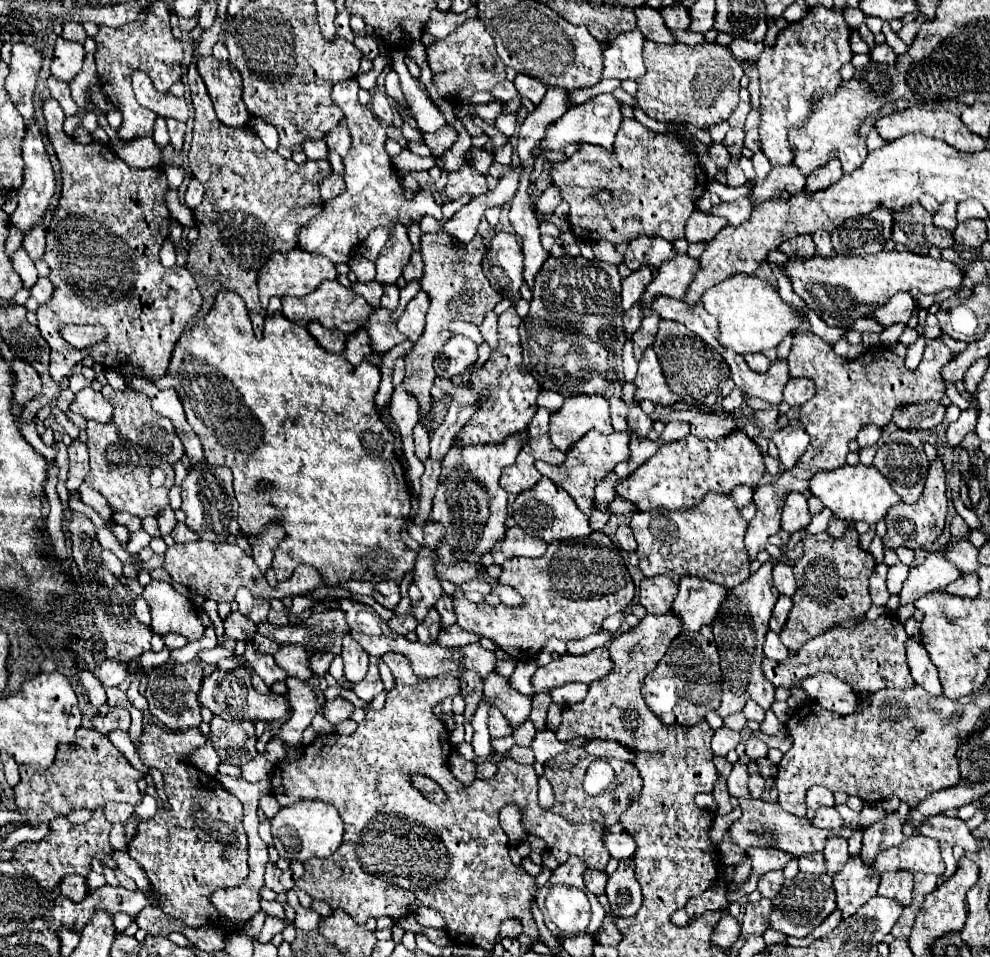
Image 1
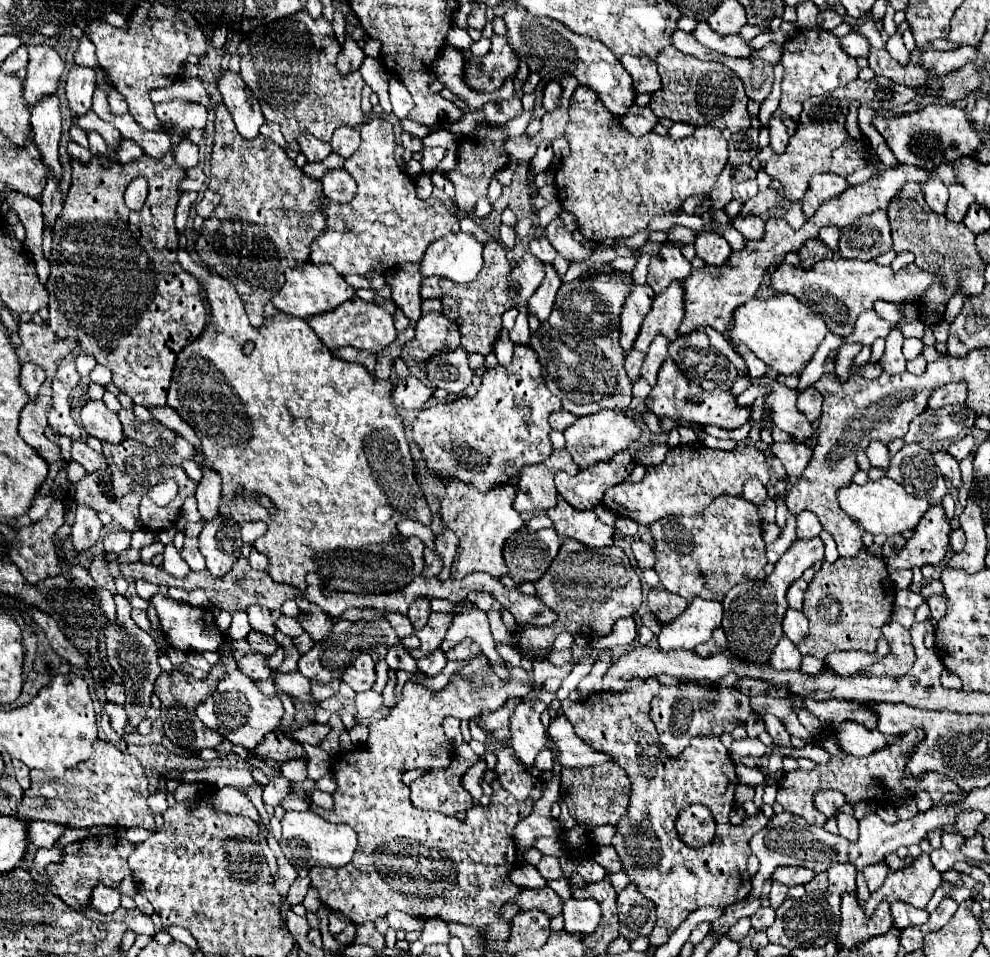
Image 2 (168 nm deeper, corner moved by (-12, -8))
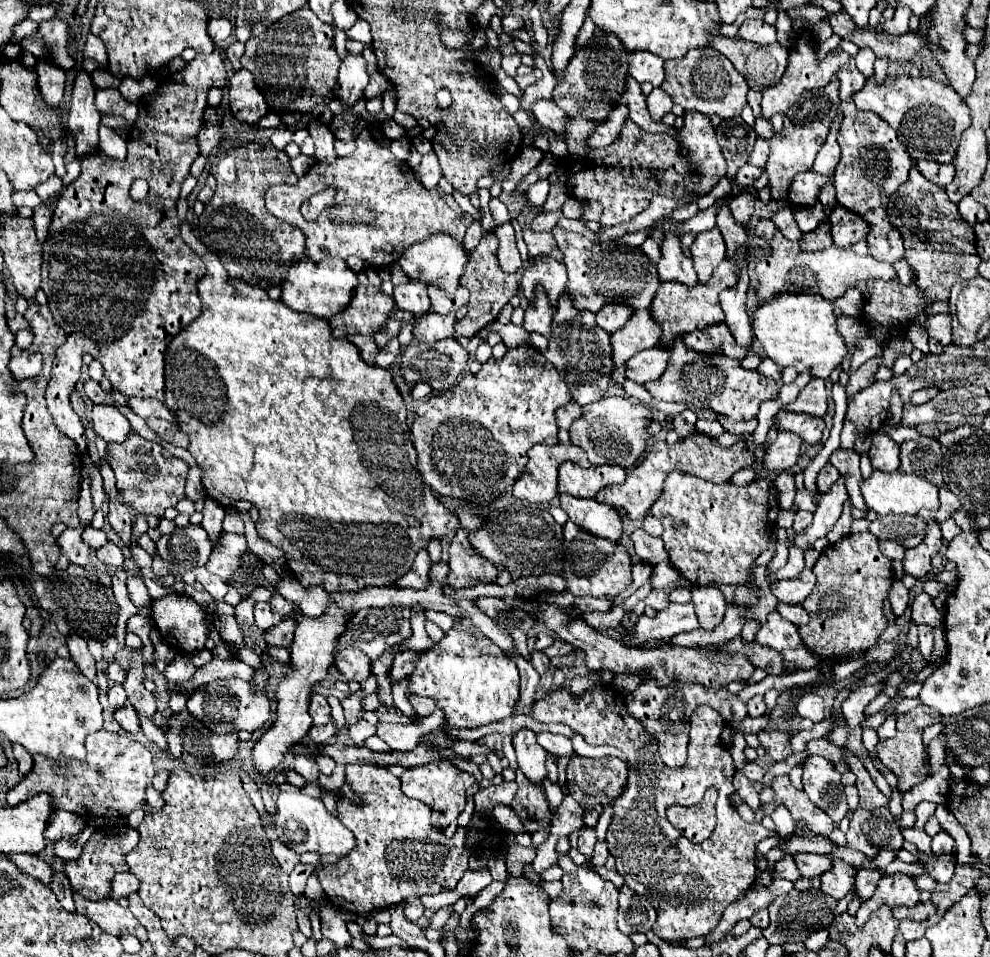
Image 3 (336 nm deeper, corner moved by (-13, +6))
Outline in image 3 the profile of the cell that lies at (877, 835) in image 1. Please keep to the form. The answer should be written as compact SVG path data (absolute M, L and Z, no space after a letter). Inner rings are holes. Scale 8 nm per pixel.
M859 870L857 872L855 890L857 890L857 896L861 902L865 902L873 896L873 890L875 890L879 878L881 878L881 874L877 870Z

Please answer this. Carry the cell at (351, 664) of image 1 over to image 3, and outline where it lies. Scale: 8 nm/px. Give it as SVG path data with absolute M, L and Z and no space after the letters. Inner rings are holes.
M345 648L345 650L337 652L335 668L349 682L351 680L363 682L365 678L369 678L369 662L371 660L365 658L365 654L361 654L361 650L357 650L357 648Z

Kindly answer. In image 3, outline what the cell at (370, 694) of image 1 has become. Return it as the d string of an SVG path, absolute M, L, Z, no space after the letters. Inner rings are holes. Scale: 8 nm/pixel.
M355 692L355 694L347 696L347 698L343 698L343 700L341 700L341 706L343 706L343 710L345 710L345 720L347 720L347 724L351 724L351 718L353 718L353 722L355 722L357 714L361 712L361 692Z

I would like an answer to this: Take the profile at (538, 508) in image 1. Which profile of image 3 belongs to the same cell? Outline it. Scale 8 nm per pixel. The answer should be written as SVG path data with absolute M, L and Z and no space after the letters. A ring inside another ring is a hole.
M559 494L559 502L569 514L569 520L577 526L583 526L611 542L621 542L623 522L613 508L601 506L595 498L569 498L569 494Z

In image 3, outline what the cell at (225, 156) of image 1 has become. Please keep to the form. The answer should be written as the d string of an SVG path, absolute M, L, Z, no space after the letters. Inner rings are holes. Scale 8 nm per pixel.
M265 142L265 148L261 144L247 144L247 146L241 146L241 148L235 148L223 154L213 164L211 174L217 180L217 190L213 198L205 204L203 214L199 216L199 240L205 246L209 246L213 254L219 256L221 264L225 266L231 278L243 278L251 286L259 286L263 290L275 284L281 284L287 274L287 268L305 256L305 234L299 228L287 222L281 222L271 212L267 212L263 196L267 188L275 184L285 184L285 182L295 184L297 182L297 176L291 172L291 166L289 166L289 156L273 148L269 142Z

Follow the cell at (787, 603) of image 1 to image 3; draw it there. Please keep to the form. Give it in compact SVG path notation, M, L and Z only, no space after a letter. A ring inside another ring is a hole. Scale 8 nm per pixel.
M779 604L777 612L783 618L789 618L789 622L793 622L795 626L805 626L809 622L809 616L801 604Z

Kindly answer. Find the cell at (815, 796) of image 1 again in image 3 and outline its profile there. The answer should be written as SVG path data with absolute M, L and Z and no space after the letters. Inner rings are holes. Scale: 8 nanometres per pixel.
M809 756L803 764L803 786L809 800L831 816L835 824L839 824L849 806L845 800L841 774L835 770L833 762L821 756Z

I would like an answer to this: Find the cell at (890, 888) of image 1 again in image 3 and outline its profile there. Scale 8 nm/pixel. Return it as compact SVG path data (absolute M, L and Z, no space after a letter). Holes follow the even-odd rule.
M923 902L923 904L917 904L917 906L911 906L911 908L893 908L893 918L897 920L915 920L915 922L921 922L921 920L927 920L929 916L935 914L935 906L931 902Z

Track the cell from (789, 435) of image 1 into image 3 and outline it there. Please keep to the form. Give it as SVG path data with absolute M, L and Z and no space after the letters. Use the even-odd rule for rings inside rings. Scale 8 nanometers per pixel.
M781 432L781 436L767 448L767 454L763 458L763 468L775 472L791 468L799 458L799 448L801 448L801 438L797 438L797 434Z

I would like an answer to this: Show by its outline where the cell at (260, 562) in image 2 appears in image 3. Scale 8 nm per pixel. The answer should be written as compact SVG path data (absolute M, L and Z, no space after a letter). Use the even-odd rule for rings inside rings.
M227 514L225 520L223 520L223 530L233 532L233 534L243 534L245 524L243 524L243 520L237 514Z

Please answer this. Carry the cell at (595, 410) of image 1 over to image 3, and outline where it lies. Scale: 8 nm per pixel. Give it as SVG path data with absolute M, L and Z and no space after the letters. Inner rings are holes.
M613 396L585 406L581 418L571 424L569 434L571 434L571 442L587 454L593 466L609 464L631 470L635 464L639 464L639 460L643 458L649 446L647 426L651 418L653 412L645 404L633 402L623 396Z

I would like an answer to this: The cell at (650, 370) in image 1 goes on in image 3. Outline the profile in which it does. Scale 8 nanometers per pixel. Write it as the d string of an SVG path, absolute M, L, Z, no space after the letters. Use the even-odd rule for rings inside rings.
M675 338L667 370L661 378L645 384L655 400L663 402L687 402L695 408L709 408L721 416L733 420L753 420L761 402L779 398L779 386L773 378L761 376L757 370L745 370L739 360L731 360L725 354L699 354L685 346L681 338Z

